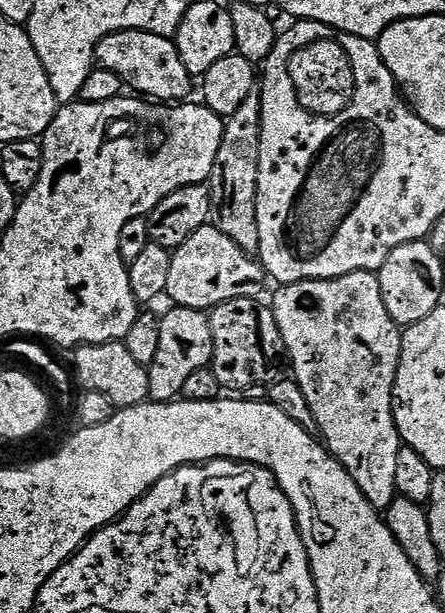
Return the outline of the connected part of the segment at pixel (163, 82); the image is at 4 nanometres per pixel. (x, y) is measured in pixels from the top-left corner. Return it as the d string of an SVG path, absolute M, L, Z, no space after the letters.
M114 31L97 45L95 62L100 68L103 66L112 71L121 82L128 83L135 90L132 92L148 100L171 105L190 96L187 94L191 91L193 76L185 69L185 61L181 61L174 38L166 39L148 31Z

